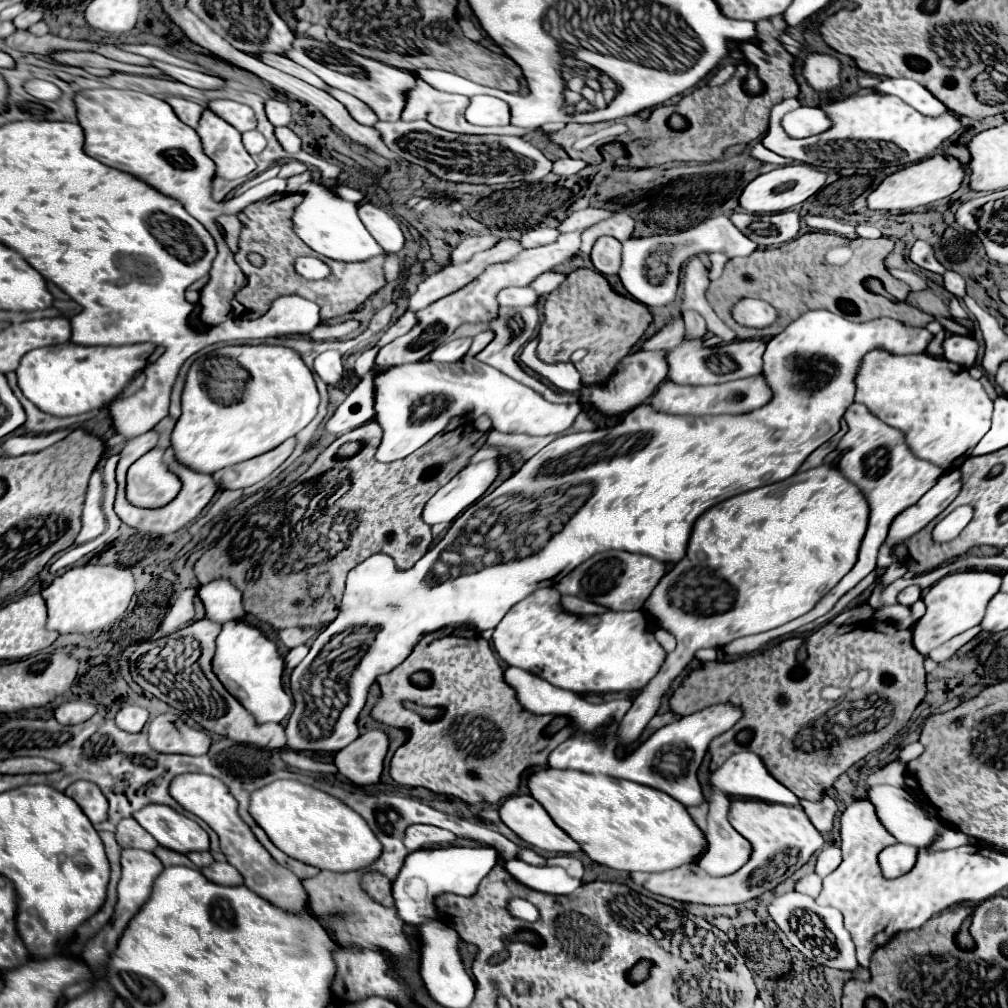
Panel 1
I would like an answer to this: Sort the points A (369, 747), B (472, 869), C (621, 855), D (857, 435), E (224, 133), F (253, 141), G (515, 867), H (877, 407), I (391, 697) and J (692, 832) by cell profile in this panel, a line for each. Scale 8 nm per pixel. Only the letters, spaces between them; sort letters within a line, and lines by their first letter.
A
B
C J
D
E
F
G
H
I

